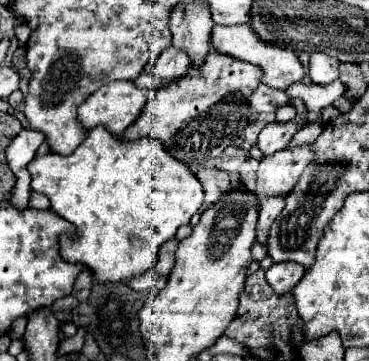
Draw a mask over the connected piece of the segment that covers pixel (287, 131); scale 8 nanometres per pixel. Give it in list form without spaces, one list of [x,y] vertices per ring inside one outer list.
[[[292,120],[292,122],[286,122],[286,124],[278,124],[278,122],[272,122],[272,124],[266,124],[264,130],[260,132],[258,136],[258,150],[262,152],[262,156],[268,156],[268,154],[274,154],[278,150],[284,150],[286,144],[290,142],[290,138],[300,130],[304,128],[308,122],[302,122],[302,120]]]

